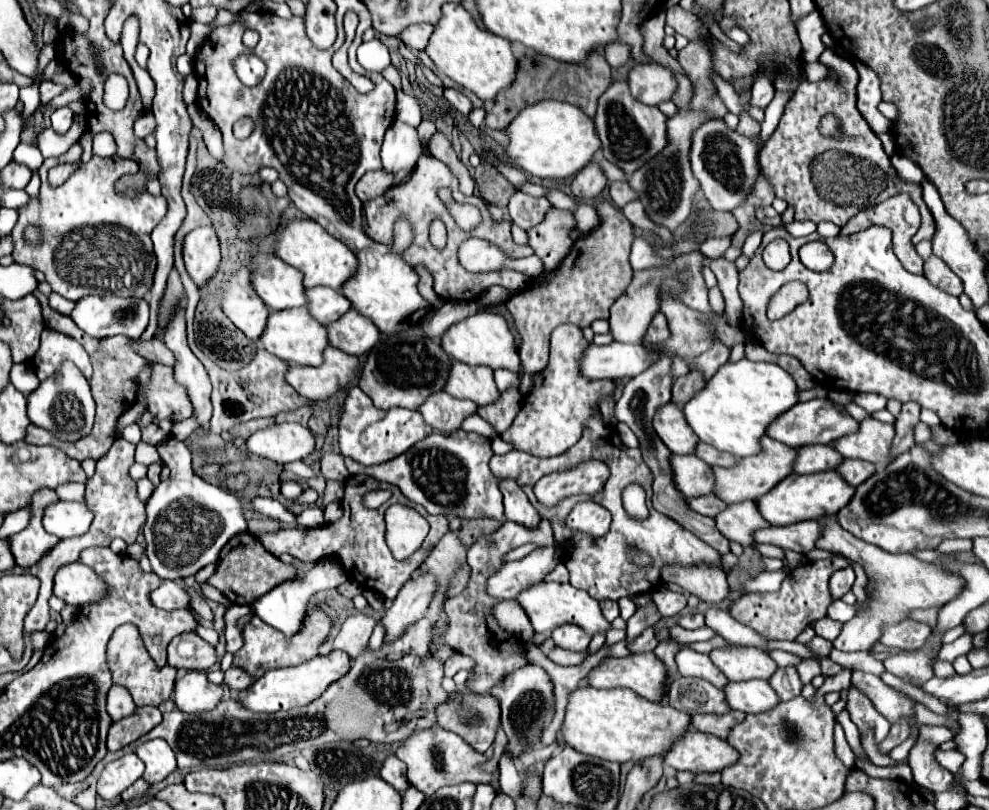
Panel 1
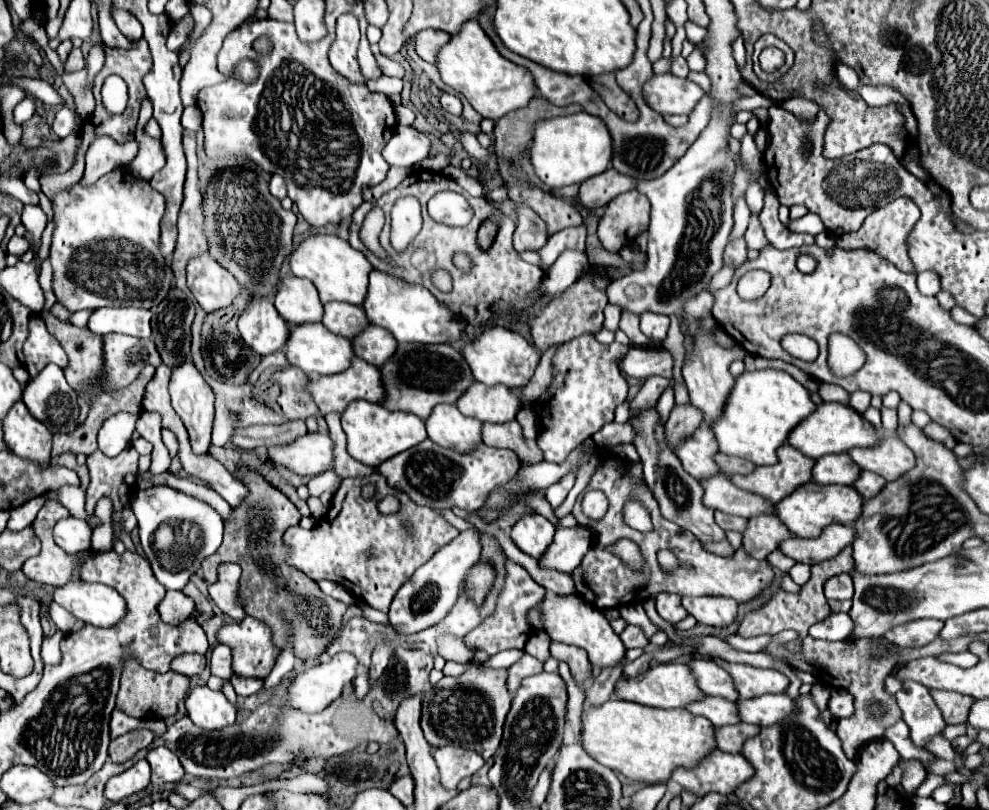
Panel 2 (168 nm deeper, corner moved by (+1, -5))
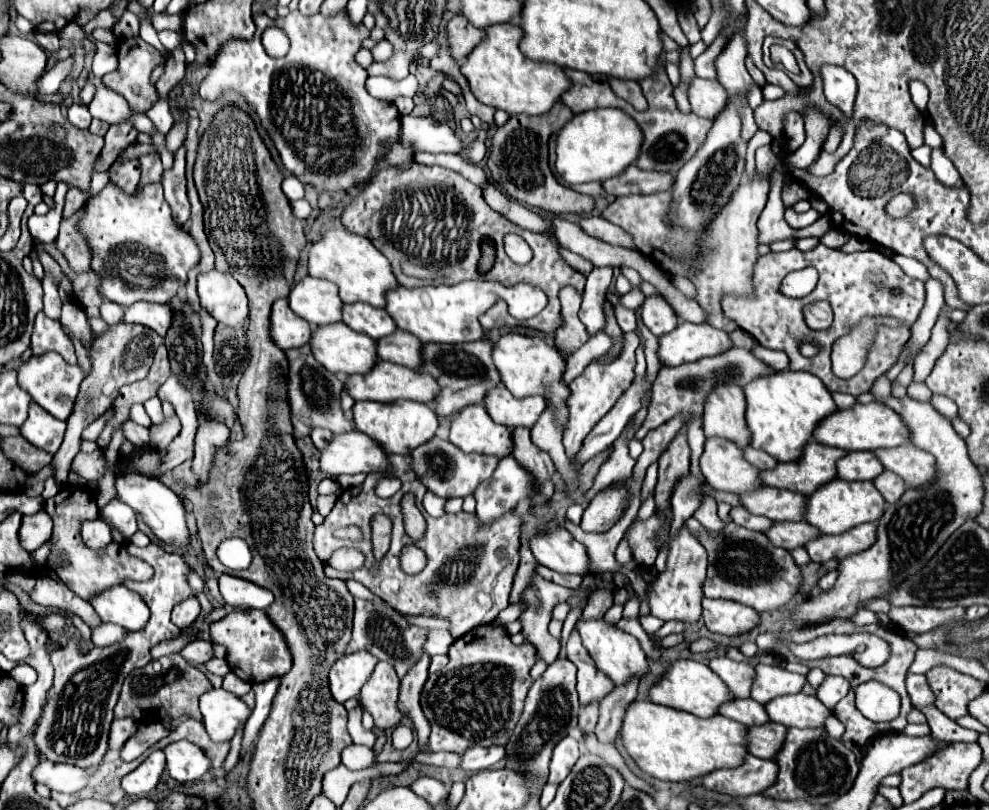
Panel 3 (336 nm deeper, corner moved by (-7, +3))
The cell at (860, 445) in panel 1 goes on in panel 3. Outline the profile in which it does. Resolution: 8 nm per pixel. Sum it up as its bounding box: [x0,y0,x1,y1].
[874,444,936,488]

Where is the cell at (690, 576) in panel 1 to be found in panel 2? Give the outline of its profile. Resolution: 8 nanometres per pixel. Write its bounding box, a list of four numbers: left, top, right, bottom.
[682,596,738,628]

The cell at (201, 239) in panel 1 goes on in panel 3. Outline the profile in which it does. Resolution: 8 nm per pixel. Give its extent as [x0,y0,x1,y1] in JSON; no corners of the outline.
[198,270,248,326]

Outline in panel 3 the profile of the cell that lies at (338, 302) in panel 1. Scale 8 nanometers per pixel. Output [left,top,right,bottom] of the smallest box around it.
[344,304,396,340]

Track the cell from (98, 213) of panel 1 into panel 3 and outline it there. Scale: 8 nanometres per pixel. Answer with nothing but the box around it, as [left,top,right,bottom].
[78,182,200,306]

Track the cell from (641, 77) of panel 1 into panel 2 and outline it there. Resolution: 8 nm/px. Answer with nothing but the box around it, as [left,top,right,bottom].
[642,72,704,114]

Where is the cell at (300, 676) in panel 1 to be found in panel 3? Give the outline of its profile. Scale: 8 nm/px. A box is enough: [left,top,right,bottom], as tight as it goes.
[330,650,378,702]

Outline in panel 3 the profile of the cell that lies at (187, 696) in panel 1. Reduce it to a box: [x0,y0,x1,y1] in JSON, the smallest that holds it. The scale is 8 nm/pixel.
[200,688,250,742]

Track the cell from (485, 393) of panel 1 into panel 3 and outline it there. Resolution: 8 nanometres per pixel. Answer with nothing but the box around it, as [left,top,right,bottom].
[484,384,546,428]

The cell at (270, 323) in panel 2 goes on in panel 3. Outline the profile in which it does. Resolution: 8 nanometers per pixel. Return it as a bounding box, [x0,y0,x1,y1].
[272,300,310,350]

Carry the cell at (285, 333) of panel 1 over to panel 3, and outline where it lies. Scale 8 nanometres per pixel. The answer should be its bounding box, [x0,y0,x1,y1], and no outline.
[310,322,378,374]

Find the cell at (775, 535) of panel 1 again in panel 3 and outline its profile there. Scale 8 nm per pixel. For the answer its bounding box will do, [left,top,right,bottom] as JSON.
[804,524,876,564]

